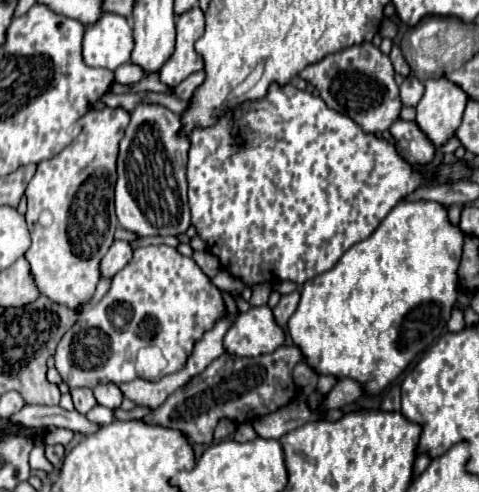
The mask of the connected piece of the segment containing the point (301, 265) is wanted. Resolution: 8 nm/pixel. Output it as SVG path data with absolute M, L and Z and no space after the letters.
M272 85L270 93L262 101L246 101L238 105L234 111L228 111L220 117L220 121L206 129L194 129L190 133L190 153L188 153L188 201L192 211L192 225L198 229L198 235L208 243L208 251L214 253L222 269L226 269L230 275L238 277L246 287L254 283L274 283L290 279L298 285L312 279L314 275L320 275L328 269L332 269L338 259L354 245L364 241L372 235L372 229L380 225L380 221L390 213L394 205L402 201L408 193L412 193L416 187L424 185L422 175L412 169L384 139L378 139L372 133L364 133L350 117L336 113L334 109L328 109L320 97L310 95L308 91L300 91L294 85Z

